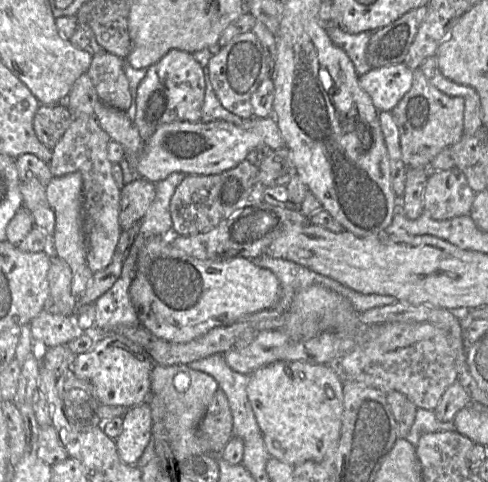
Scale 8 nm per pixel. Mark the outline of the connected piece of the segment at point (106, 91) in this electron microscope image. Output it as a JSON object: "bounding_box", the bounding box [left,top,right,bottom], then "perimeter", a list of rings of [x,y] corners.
{"bounding_box":[87,50,132,111],"perimeter":[[[103,50],[93,54],[87,71],[100,101],[122,111],[129,109],[132,104],[129,81],[124,72],[125,61]]]}

